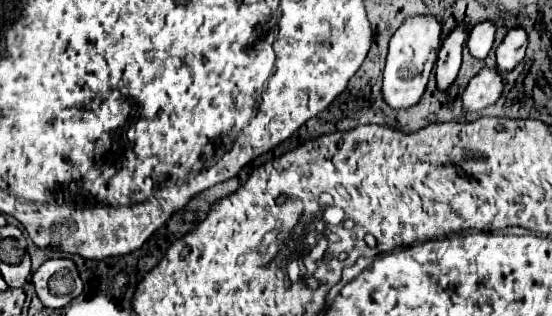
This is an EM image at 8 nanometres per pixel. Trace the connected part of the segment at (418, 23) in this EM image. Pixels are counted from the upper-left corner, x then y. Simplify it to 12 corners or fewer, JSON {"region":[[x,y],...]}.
{"region":[[412,16],[394,32],[384,100],[416,104],[438,58],[442,20]]}

